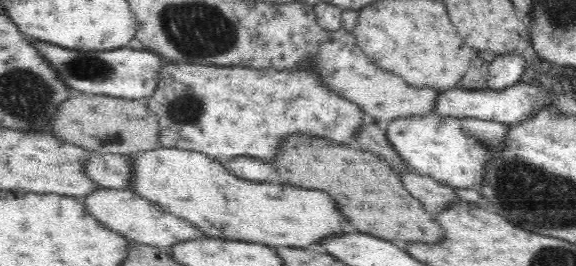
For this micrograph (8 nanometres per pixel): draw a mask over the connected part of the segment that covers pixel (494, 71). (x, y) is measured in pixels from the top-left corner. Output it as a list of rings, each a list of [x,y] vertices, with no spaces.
[[[513,52],[499,54],[489,63],[488,88],[501,90],[524,80],[525,58]]]

